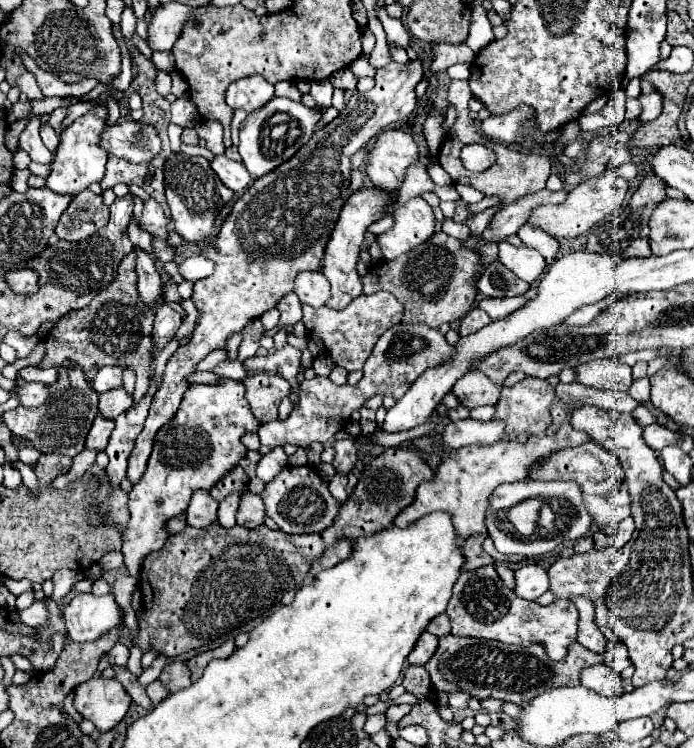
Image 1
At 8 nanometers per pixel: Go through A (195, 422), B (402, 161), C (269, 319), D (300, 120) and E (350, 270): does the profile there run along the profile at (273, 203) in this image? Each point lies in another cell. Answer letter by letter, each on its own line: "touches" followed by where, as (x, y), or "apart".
A: touches (159, 430)
B: touches (375, 137)
C: touches (267, 310)
D: touches (288, 159)
E: touches (332, 231)

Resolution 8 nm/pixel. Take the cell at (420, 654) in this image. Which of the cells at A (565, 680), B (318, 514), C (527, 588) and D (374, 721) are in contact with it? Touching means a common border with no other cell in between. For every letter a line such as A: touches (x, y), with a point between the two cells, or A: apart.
A: touches (433, 654)
B: apart
C: apart
D: apart

